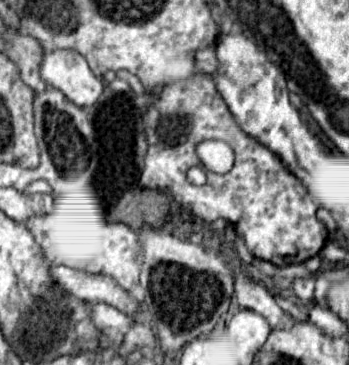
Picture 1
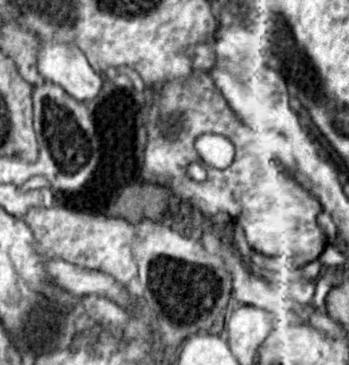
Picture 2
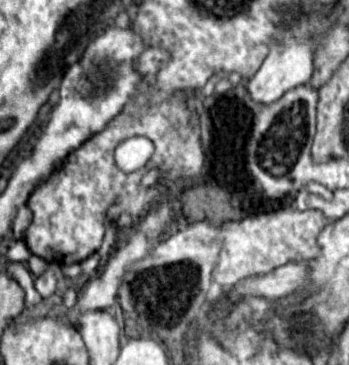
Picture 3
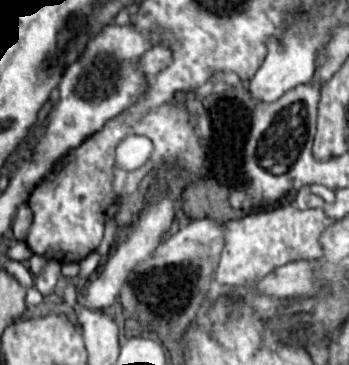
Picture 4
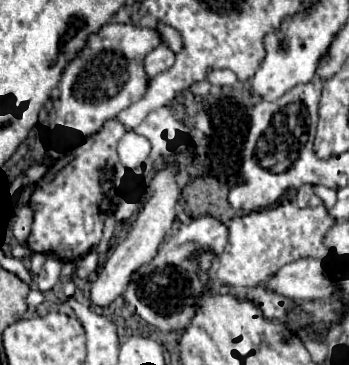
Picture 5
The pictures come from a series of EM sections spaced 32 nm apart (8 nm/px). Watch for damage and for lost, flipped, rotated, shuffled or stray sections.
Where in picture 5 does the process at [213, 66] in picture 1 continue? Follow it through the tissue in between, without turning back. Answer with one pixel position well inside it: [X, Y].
[162, 58]

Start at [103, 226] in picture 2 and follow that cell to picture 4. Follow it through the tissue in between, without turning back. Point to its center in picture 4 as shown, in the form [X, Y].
[262, 242]

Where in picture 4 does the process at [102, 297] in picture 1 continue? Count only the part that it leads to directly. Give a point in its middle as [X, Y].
[296, 280]

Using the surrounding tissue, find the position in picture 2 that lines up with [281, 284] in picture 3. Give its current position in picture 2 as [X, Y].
[67, 280]

